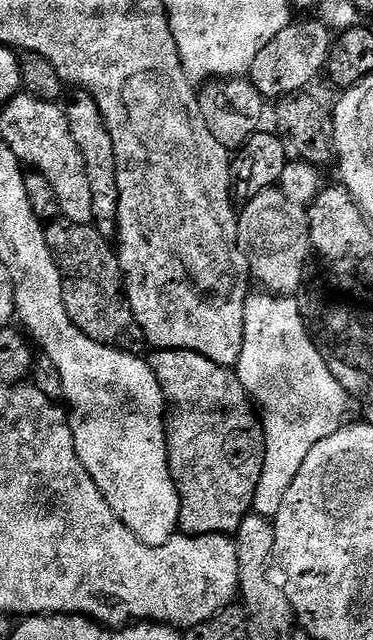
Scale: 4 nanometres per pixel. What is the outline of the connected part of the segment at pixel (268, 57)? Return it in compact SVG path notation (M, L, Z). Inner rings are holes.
M318 20L290 23L287 28L280 30L280 34L276 34L276 38L272 38L272 42L268 42L268 46L264 46L264 50L260 50L260 54L256 54L256 62L252 62L248 79L256 86L256 90L260 90L260 94L267 98L292 96L309 89L309 84L321 72L323 75L336 36L329 24Z

